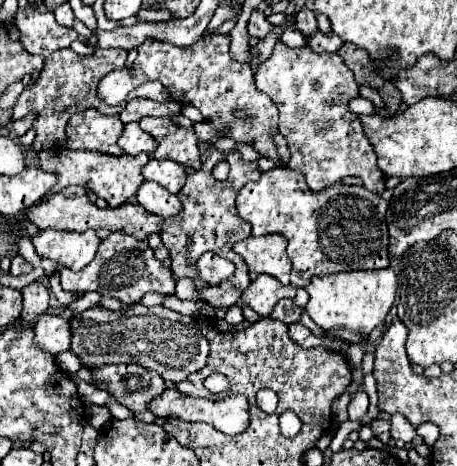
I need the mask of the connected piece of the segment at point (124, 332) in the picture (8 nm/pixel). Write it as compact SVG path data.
M132 304L126 306L120 312L94 306L88 308L80 314L72 314L70 320L72 328L72 346L70 350L80 358L80 362L88 368L92 366L102 366L102 364L122 364L122 362L138 362L140 366L158 372L164 380L174 380L180 382L184 376L190 376L192 372L198 372L208 358L208 340L202 334L198 322L192 316L184 316L180 312L174 312L164 306L142 306L142 304Z

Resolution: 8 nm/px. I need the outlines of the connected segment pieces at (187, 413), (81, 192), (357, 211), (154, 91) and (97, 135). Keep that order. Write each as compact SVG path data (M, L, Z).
M172 388L172 390L166 390L164 396L158 396L156 400L152 400L152 408L148 408L148 410L154 416L162 416L162 418L180 418L180 420L188 420L188 422L208 422L208 424L214 424L217 430L231 436L242 433L242 430L246 430L246 426L248 426L248 400L242 394L210 402L204 398L182 394L180 390Z
M68 186L62 192L36 202L34 206L30 206L30 208L24 210L24 218L30 224L34 224L36 228L40 228L40 230L46 230L46 228L70 230L70 232L94 230L100 238L106 238L112 232L124 232L124 234L136 236L138 240L148 238L148 234L152 234L152 232L160 232L162 222L164 222L164 218L148 214L148 212L144 212L144 208L140 208L138 204L132 204L132 202L126 202L126 204L122 204L118 208L100 210L96 204L92 204L88 200L86 190L80 188L80 186Z
M276 166L268 172L262 172L260 180L258 182L248 182L240 192L238 192L238 198L236 198L236 210L238 210L238 216L242 220L246 220L250 226L252 226L252 236L262 236L262 234L282 234L284 238L288 238L288 258L292 260L292 274L290 274L290 284L294 288L304 288L310 284L310 278L312 276L320 276L320 274L332 274L332 272L344 272L344 270L374 270L374 268L386 268L390 264L390 256L388 256L388 228L386 228L386 200L378 194L372 194L370 190L366 190L364 186L360 184L336 184L336 186L330 186L322 192L312 192L306 184L304 184L304 178L300 176L300 172L292 172L290 168L284 168L284 166Z
M148 82L148 84L142 84L140 88L136 88L130 98L136 98L136 96L142 96L142 98L150 98L150 100L156 100L156 102L166 102L168 100L168 92L166 88L160 84L160 82Z
M82 112L68 120L68 148L72 150L100 150L106 154L120 156L116 140L122 132L118 116L104 116L100 112Z

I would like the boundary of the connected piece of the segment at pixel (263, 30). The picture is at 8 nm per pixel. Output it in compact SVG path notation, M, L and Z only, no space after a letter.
M256 12L250 16L250 22L248 22L248 32L254 36L254 38L266 38L270 32L274 30L274 26L266 20L266 16L262 12Z

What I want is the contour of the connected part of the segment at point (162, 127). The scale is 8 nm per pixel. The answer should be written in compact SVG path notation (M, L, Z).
M146 116L140 120L140 128L154 136L158 148L154 150L154 158L160 160L174 160L188 168L200 168L200 154L198 154L198 140L194 130L182 128L166 118Z

